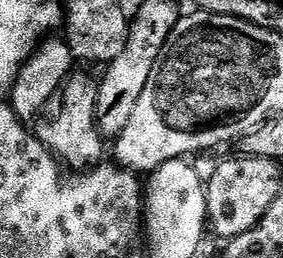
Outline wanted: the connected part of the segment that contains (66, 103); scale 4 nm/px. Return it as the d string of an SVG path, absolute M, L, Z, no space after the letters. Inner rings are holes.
M75 71L60 89L60 99L57 101L58 112L52 113L51 111L37 121L36 135L67 169L90 170L103 163L104 160L102 156L104 137L98 130L98 116L96 115L100 84L88 73L77 72Z

